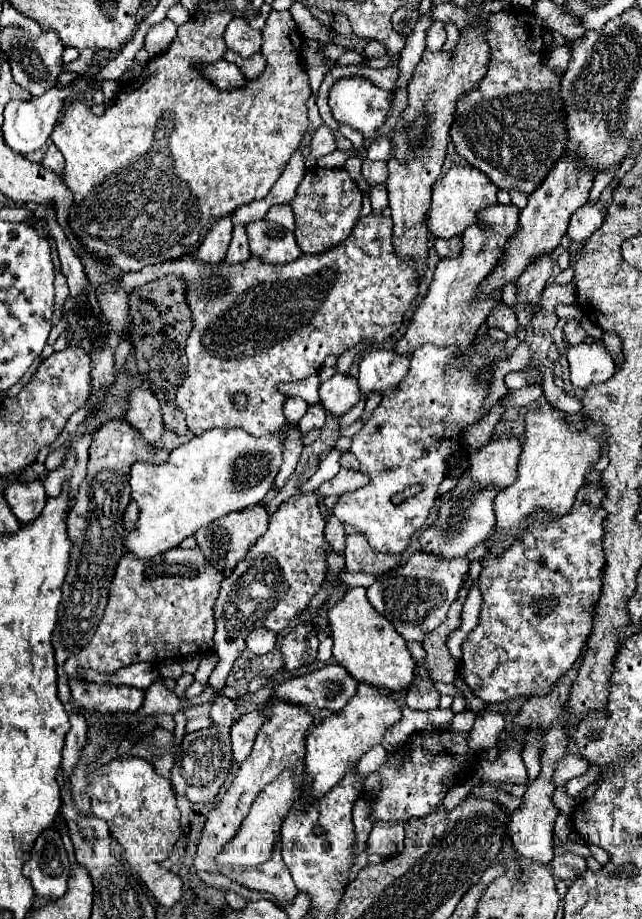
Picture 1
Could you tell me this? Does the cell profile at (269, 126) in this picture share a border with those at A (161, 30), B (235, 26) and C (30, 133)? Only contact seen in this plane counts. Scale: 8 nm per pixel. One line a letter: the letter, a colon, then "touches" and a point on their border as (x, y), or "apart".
A: touches (168, 46)
B: touches (224, 30)
C: touches (60, 116)

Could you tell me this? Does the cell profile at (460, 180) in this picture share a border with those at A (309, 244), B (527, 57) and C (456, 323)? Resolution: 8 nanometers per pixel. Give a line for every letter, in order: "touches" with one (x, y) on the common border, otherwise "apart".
A: apart
B: touches (484, 173)
C: touches (478, 217)

